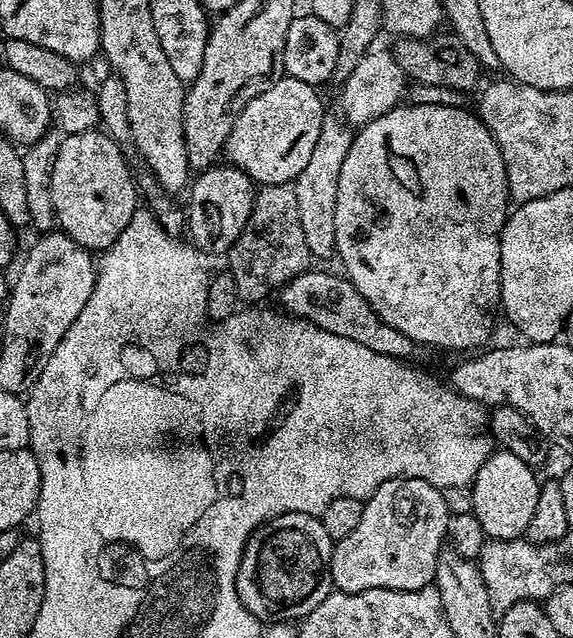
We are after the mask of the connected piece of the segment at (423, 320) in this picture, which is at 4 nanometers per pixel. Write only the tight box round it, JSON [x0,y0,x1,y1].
[337,104,509,349]

